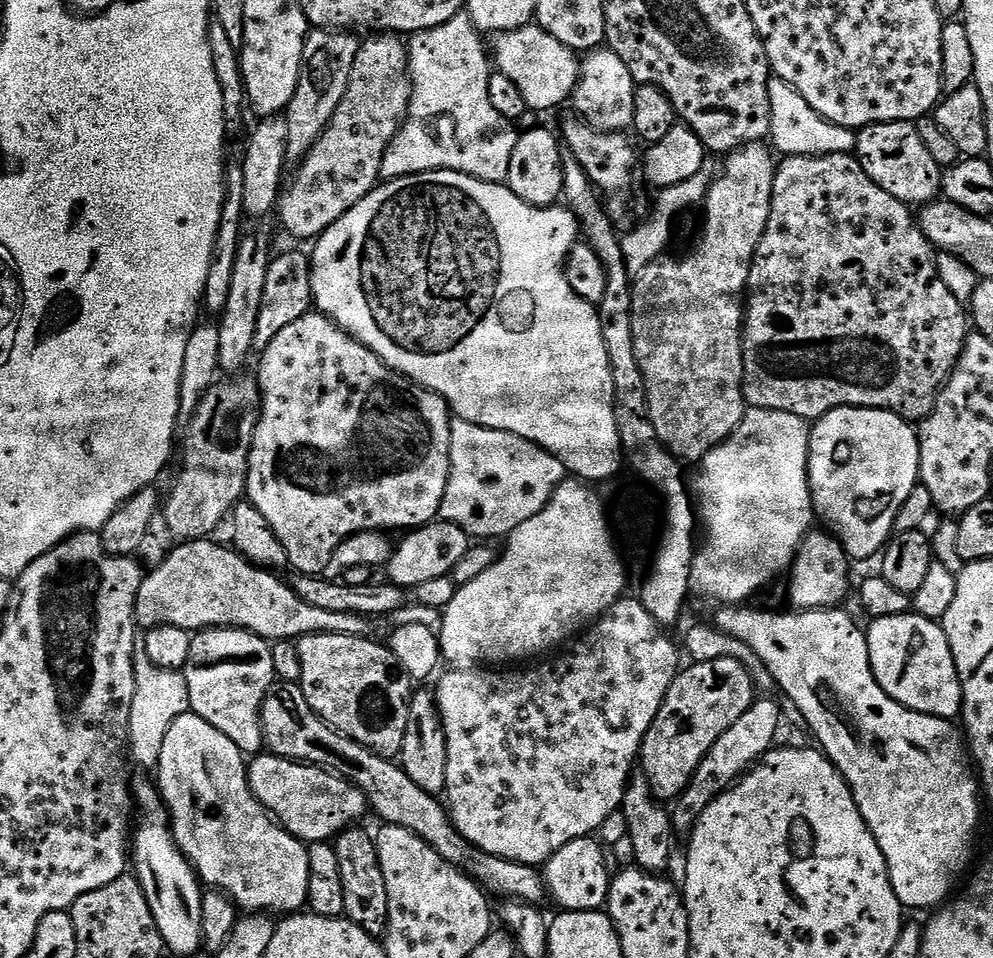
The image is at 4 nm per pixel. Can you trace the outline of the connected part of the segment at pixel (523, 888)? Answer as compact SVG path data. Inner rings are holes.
M290 680L273 683L260 707L260 725L264 748L271 755L327 768L343 780L358 785L366 794L369 809L373 813L377 812L384 824L402 826L418 834L418 838L438 850L446 862L471 876L485 893L534 905L539 905L540 899L545 899L546 885L541 873L533 865L503 860L473 848L468 839L453 826L451 815L437 797L426 794L426 790L412 781L410 774L406 774L399 763L389 757L379 756L354 738L331 728L312 709L310 702L306 702L306 694L300 689L299 683Z

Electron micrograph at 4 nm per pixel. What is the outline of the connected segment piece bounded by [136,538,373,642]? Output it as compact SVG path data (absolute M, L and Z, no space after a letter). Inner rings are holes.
M211 539L180 542L169 551L162 566L151 569L140 583L136 599L136 619L148 628L169 624L175 628L242 628L269 642L295 641L301 636L333 632L347 636L371 637L373 621L353 612L334 614L302 602L291 583L283 584L279 575L248 563L231 547L211 544Z

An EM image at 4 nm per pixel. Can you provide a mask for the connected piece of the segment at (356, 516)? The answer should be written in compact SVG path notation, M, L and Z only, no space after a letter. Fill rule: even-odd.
M310 310L298 322L290 322L283 330L278 330L270 342L259 353L260 372L258 379L262 393L260 405L260 421L254 430L254 442L248 459L247 503L262 510L266 522L270 522L270 530L278 534L278 542L286 546L289 565L301 576L320 576L331 555L338 550L344 540L350 539L360 532L387 530L386 528L404 528L415 530L431 524L440 515L442 498L446 494L446 486L450 478L450 442L452 441L452 422L448 403L436 392L424 388L421 384L413 384L405 376L395 372L389 364L383 364L362 342L358 342L344 329L337 326L323 312Z

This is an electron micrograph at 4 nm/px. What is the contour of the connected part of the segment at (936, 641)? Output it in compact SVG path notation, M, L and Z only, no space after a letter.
M915 611L872 620L866 628L870 666L878 686L912 712L955 721L961 715L964 695L960 675L943 627L935 620L917 616Z

